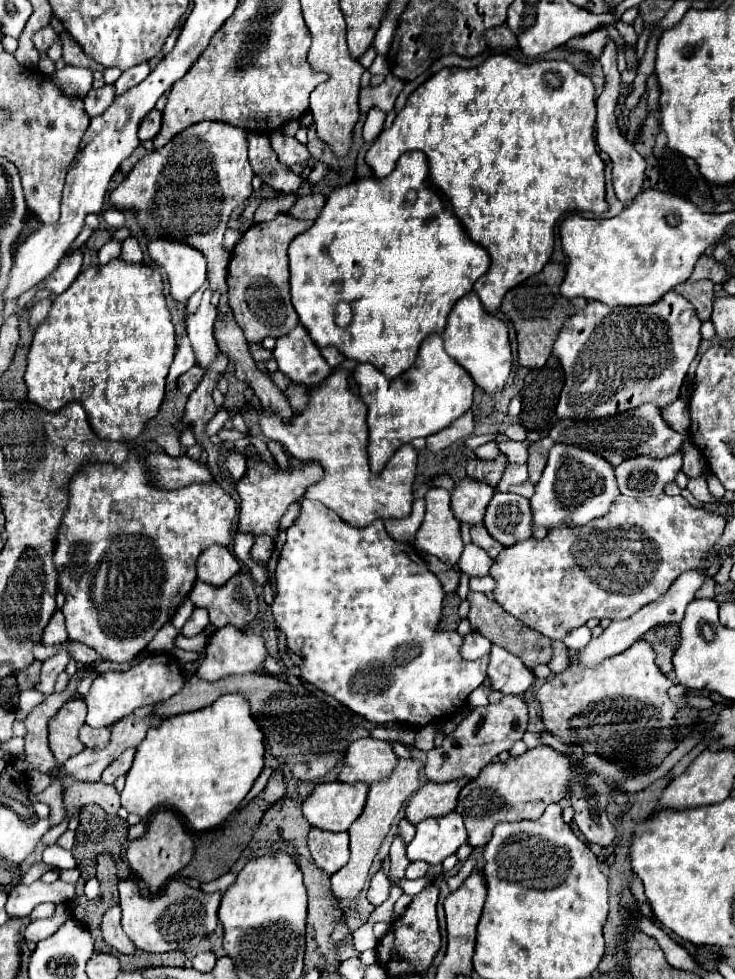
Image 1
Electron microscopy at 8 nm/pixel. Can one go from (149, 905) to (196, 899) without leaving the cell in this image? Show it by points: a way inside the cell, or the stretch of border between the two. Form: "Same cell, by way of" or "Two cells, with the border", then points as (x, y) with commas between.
Same cell, by way of (162, 902)

